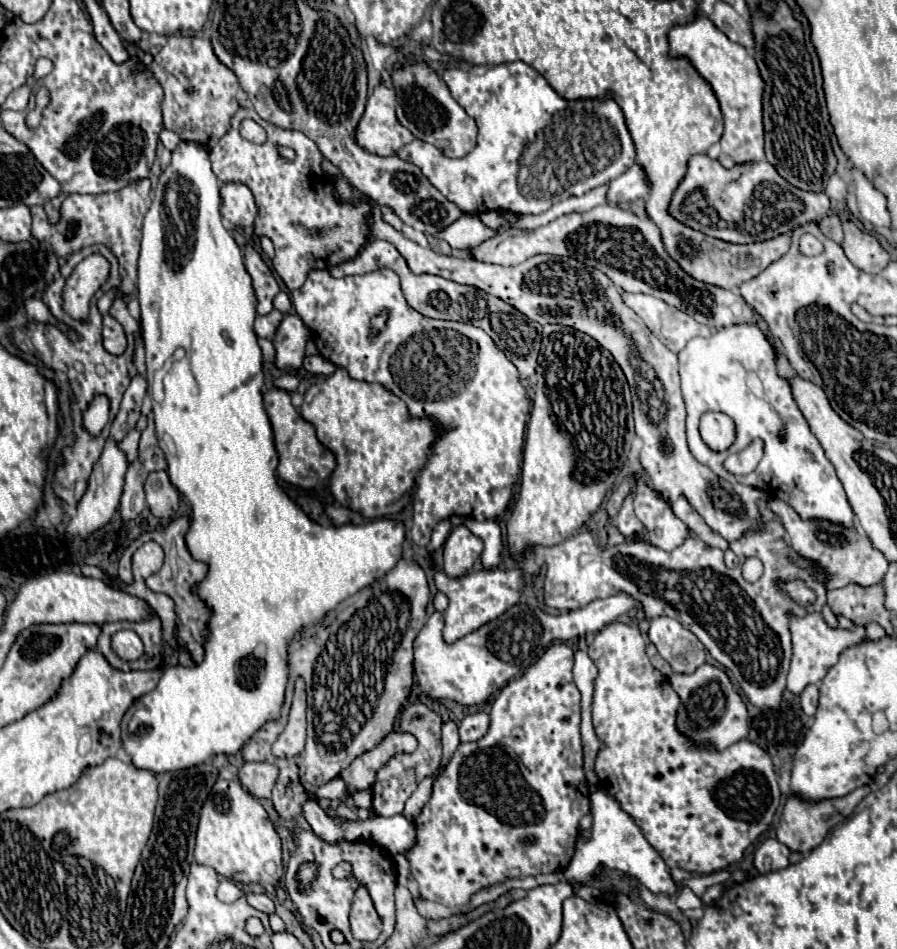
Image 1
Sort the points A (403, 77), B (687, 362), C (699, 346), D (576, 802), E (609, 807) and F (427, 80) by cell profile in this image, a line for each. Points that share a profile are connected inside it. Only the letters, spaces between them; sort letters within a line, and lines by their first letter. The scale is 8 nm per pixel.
A F
B C
D
E

